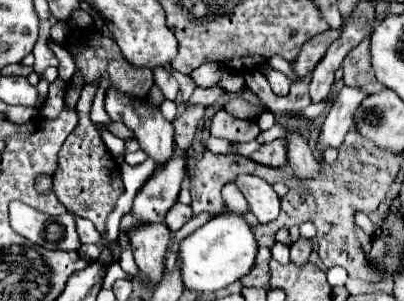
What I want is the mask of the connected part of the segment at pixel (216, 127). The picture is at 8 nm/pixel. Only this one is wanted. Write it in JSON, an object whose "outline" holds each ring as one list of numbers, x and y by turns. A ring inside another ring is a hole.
{"outline":[[217,110,211,122,211,136,225,138,229,142,249,142,259,134,259,126,251,120,239,120,227,114,225,110]]}

